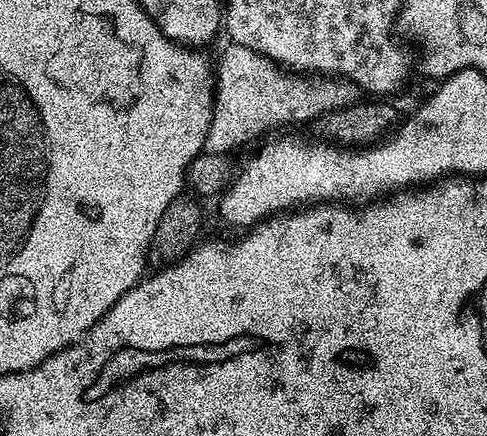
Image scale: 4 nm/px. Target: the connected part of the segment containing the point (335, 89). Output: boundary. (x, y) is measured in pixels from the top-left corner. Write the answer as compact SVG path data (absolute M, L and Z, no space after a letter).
M232 42L226 45L217 64L215 60L217 96L213 100L213 117L204 147L204 151L216 156L232 153L232 148L247 143L268 128L277 128L280 124L303 124L307 120L311 122L362 99L363 93L356 84L302 78L271 58L255 50L247 50L247 46Z

